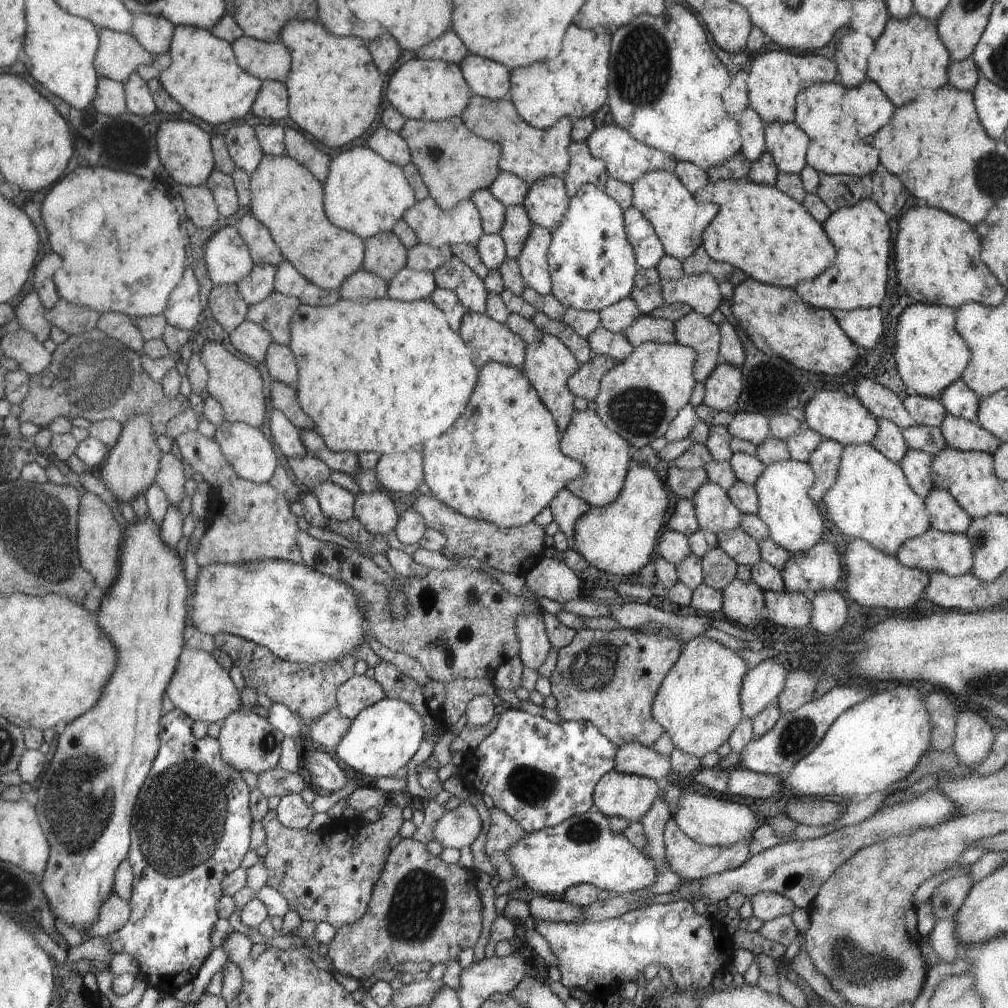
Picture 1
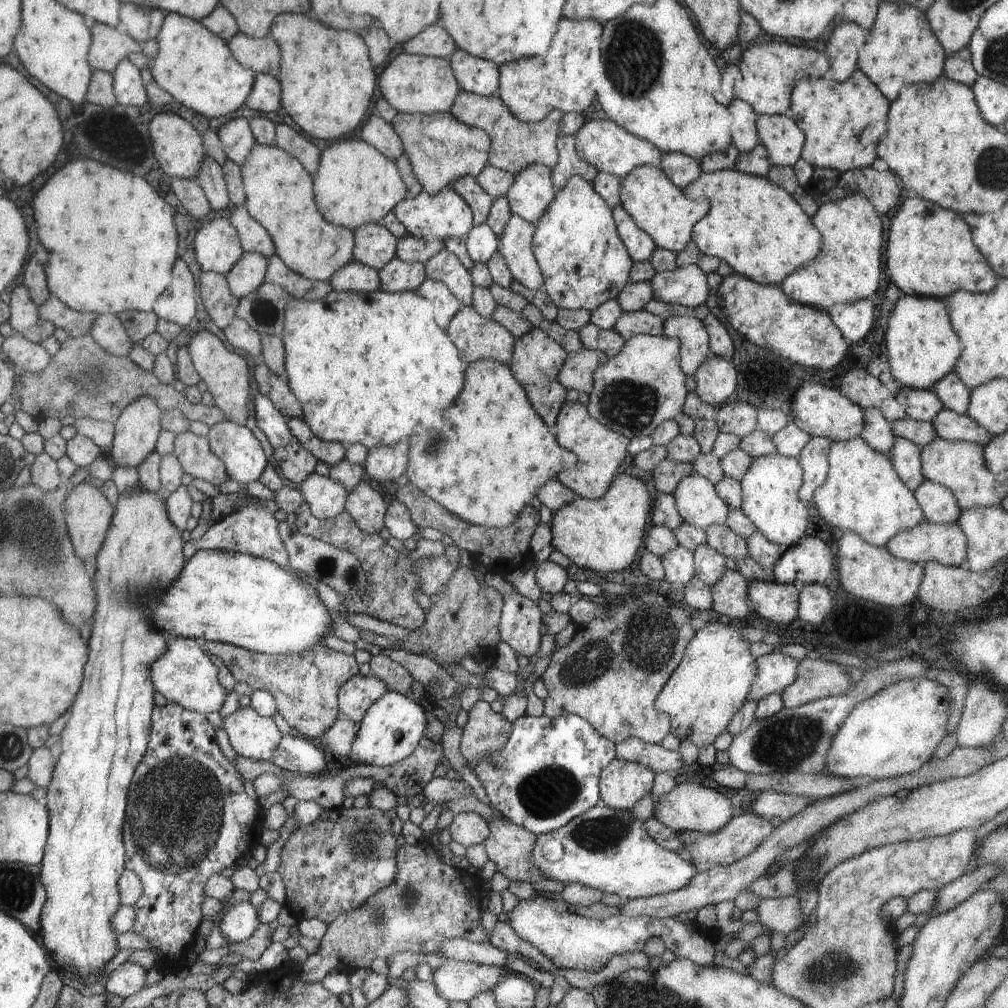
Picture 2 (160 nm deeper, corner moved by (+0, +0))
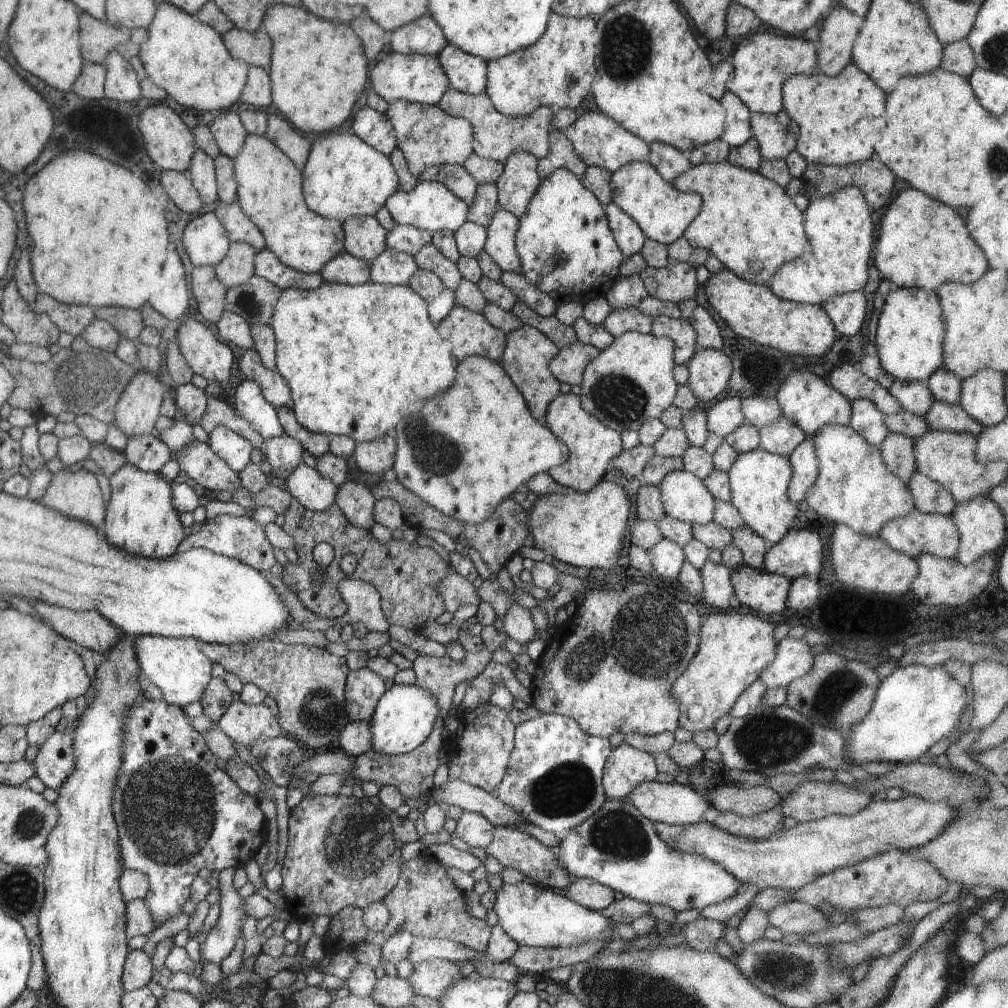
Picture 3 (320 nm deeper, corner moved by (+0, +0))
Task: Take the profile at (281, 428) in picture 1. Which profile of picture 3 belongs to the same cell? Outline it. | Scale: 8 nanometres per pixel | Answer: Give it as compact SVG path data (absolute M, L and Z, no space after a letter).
M242 379L227 398L237 413L265 439L285 433L277 415L277 408L262 396L261 388L253 380Z

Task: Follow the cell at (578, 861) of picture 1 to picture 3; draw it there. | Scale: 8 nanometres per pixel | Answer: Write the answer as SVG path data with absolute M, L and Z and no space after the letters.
M607 799L606 804L587 818L582 825L568 831L561 840L560 846L553 849L559 858L559 863L564 865L568 872L578 878L590 877L603 885L609 886L614 892L622 892L625 897L630 897L650 905L654 903L670 906L676 914L682 910L702 911L710 904L724 902L732 898L741 888L742 883L720 863L712 862L702 855L681 853L659 837L655 823L644 818L635 806L624 799Z

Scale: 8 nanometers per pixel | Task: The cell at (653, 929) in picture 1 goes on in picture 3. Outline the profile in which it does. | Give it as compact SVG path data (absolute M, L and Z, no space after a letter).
M528 880L519 881L515 884L502 883L496 892L496 901L494 902L494 912L498 916L497 924L500 925L510 938L513 938L520 947L567 947L577 945L592 939L610 939L618 938L618 933L614 937L611 919L608 919L601 911L591 911L583 907L580 903L575 903L560 892L554 892L551 888L541 887L536 883Z

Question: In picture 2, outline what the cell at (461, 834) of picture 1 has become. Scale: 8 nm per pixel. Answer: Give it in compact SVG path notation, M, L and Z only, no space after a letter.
M475 811L455 813L448 830L456 842L465 847L479 845L487 840L491 834L490 823Z

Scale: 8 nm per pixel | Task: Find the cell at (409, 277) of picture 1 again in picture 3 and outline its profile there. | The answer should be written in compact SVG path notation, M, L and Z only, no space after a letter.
M391 248L386 250L374 262L370 263L372 283L387 285L406 285L407 280L419 269L408 253L401 253Z

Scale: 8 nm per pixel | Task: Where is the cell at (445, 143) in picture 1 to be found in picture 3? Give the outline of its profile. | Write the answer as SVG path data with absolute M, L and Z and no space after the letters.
M405 100L387 103L384 112L395 127L398 148L403 152L412 176L418 178L432 165L461 165L474 154L472 149L472 125L467 119L452 117L438 105L423 105Z

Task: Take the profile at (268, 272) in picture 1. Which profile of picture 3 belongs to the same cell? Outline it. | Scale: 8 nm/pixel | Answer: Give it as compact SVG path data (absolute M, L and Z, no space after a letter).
M231 242L227 256L215 266L215 273L228 289L249 281L255 274L255 254L258 251L250 243Z

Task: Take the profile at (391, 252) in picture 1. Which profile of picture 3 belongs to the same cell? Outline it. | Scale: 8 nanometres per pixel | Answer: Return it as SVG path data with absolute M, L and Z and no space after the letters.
M374 215L350 217L342 225L344 253L372 263L386 250L387 230L382 228Z

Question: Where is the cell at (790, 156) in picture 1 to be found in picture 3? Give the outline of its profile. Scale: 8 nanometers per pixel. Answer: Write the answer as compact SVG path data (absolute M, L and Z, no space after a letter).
M784 109L778 114L753 112L750 124L764 159L784 159L798 144L799 126Z

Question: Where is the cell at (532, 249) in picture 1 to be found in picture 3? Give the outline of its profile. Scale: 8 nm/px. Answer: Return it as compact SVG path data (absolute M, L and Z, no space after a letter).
M502 208L497 210L497 213L491 218L491 223L486 227L487 239L483 249L495 259L498 265L503 269L503 272L521 273L522 262L515 247L515 236L518 230L519 218L510 211Z

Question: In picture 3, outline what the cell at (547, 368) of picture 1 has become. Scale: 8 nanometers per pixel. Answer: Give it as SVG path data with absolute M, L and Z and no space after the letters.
M523 324L506 334L506 348L500 363L506 368L508 376L526 401L528 410L540 424L546 424L548 405L560 394L561 382L551 373L550 369L550 362L559 353L559 350L543 331L530 325Z

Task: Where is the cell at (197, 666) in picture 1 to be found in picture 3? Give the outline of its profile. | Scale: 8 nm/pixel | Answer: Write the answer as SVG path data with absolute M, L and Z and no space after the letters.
M144 635L133 637L135 642L135 655L139 663L139 670L145 679L160 688L167 703L183 707L188 703L196 702L202 698L204 688L212 680L212 662L201 647L200 641L195 638L172 638L158 635Z

